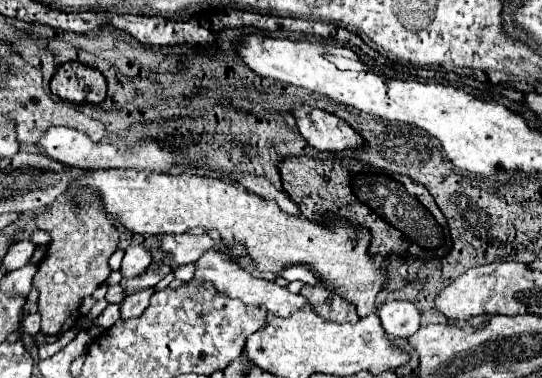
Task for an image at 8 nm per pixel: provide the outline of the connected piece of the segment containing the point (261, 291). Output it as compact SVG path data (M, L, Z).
M206 250L202 254L200 260L194 262L194 278L200 282L208 282L214 286L214 290L218 294L224 294L228 298L238 298L244 304L254 304L254 306L266 306L266 310L274 316L292 316L298 308L302 308L306 304L306 298L300 294L292 294L288 288L278 286L276 282L268 282L262 278L254 278L248 272L244 272L242 268L238 268L230 258L224 258L220 252L216 250Z

